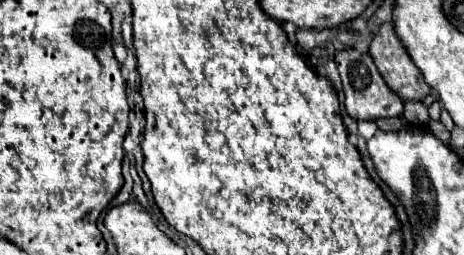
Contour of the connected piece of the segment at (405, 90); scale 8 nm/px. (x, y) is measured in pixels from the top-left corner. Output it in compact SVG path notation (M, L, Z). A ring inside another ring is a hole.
M382 24L370 42L370 56L376 62L388 88L404 100L422 100L430 94L430 86L424 82L420 70L414 70L414 62L394 34L392 24Z

